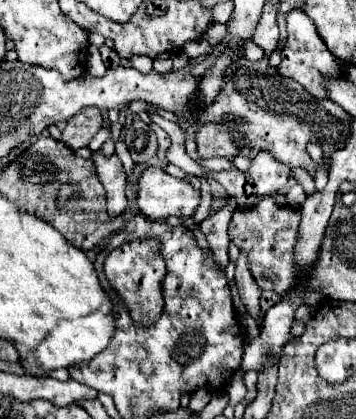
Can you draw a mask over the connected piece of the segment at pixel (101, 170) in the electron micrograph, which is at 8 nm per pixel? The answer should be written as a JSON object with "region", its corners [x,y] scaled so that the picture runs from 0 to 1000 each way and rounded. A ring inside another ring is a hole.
{"region":[[[270,363],[258,372],[270,406],[281,415],[281,430],[298,449],[298,477],[303,477],[303,516],[326,520],[337,516],[354,492],[360,492],[360,468],[354,468],[354,415],[343,401],[337,377],[320,368],[309,377],[287,372],[281,363]]]}

